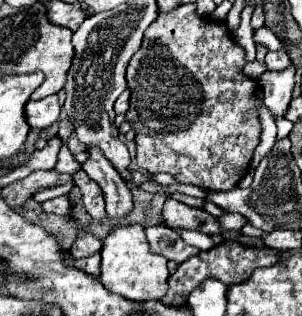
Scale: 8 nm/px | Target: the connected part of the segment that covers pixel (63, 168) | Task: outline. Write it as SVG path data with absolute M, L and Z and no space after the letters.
M61 145L61 151L59 151L59 159L57 159L57 165L53 167L57 173L75 173L77 169L81 169L81 165L73 159L71 151L65 149L65 145Z

